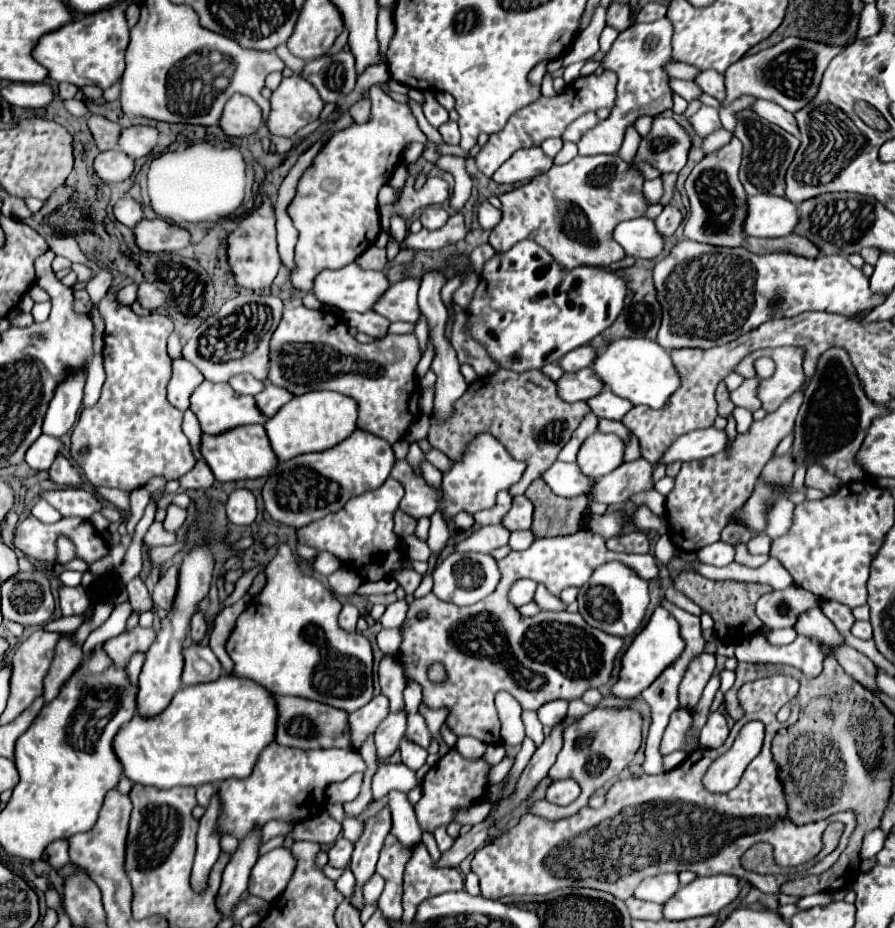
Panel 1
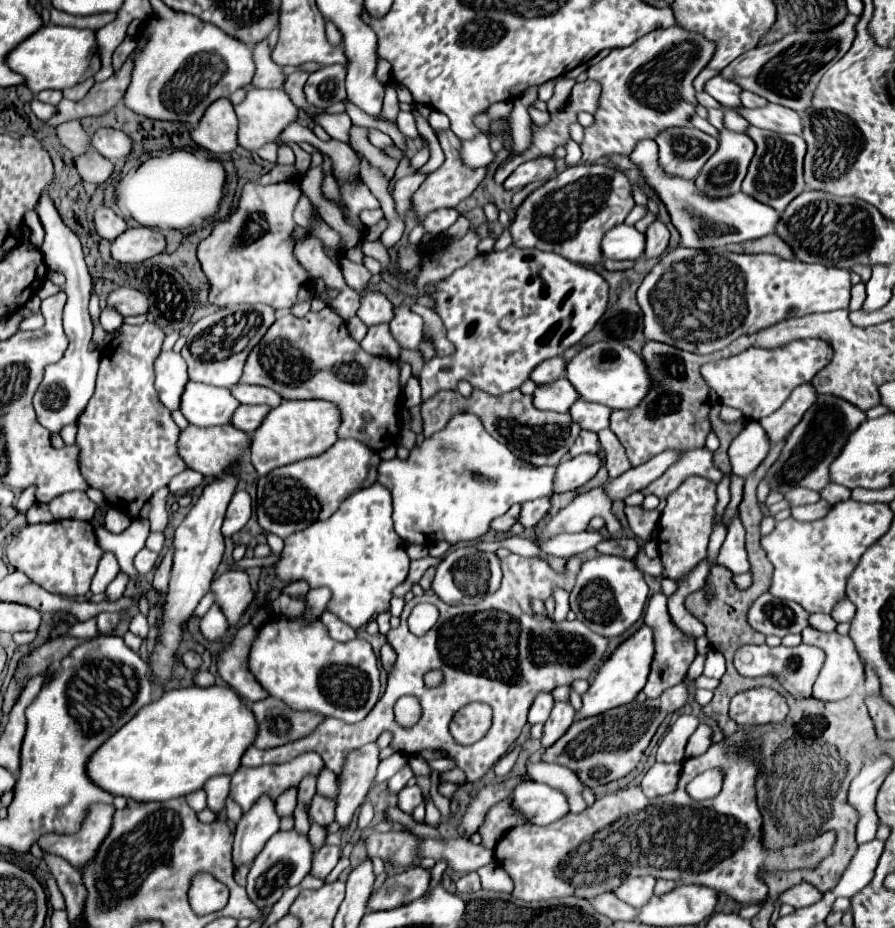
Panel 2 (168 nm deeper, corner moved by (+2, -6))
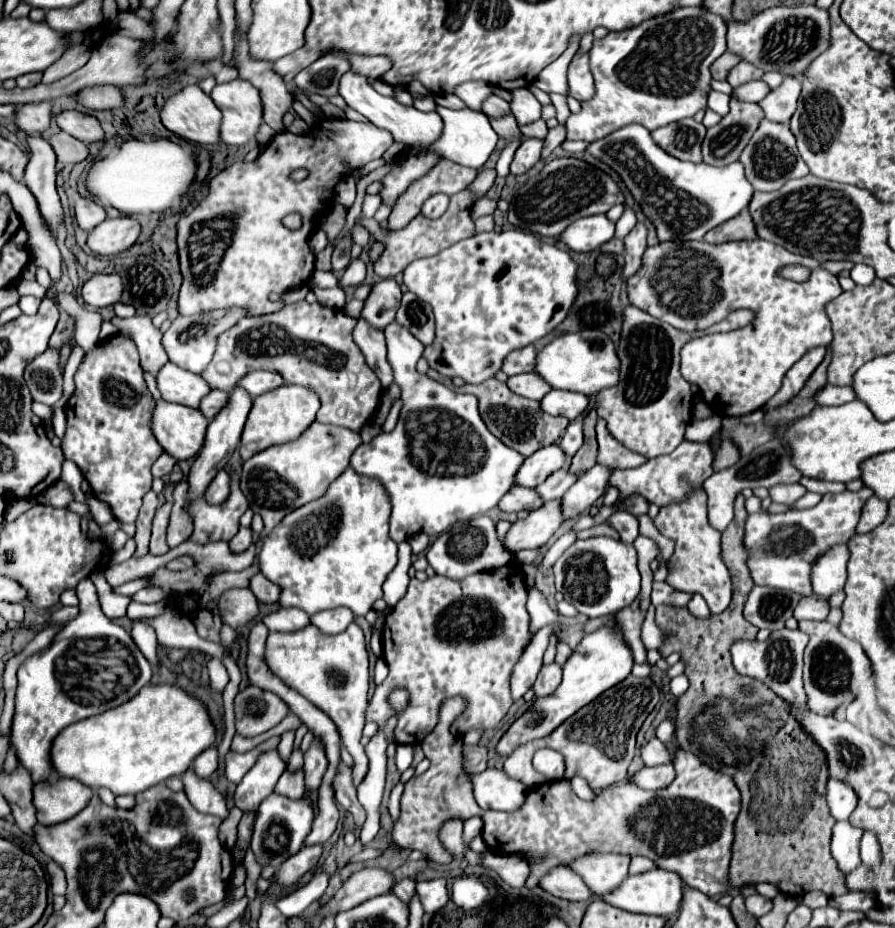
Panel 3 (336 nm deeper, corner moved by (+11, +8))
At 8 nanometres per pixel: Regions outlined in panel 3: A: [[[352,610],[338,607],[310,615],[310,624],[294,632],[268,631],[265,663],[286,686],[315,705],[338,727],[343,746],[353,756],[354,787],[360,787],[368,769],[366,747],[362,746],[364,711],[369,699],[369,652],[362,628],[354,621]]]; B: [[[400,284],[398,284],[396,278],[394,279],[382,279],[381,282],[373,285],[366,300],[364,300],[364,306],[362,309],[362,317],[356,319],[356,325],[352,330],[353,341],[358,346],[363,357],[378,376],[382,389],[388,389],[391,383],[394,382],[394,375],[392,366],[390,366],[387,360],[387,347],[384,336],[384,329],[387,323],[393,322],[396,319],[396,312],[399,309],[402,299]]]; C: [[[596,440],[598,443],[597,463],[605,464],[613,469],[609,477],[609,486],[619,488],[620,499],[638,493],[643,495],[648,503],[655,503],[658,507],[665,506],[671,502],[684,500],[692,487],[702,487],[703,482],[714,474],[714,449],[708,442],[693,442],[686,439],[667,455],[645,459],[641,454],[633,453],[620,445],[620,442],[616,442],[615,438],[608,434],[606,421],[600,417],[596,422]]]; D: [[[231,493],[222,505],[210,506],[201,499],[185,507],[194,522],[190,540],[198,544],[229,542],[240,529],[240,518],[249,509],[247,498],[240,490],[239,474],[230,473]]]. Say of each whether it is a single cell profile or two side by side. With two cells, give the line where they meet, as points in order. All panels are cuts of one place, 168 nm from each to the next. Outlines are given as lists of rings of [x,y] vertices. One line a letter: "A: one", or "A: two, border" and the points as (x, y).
A: two, border (353, 620), (344, 629), (332, 634), (324, 633), (316, 625), (310, 624)
B: two, border (361, 317), (372, 325), (383, 330)
C: two, border (646, 461), (634, 467), (613, 469)
D: one

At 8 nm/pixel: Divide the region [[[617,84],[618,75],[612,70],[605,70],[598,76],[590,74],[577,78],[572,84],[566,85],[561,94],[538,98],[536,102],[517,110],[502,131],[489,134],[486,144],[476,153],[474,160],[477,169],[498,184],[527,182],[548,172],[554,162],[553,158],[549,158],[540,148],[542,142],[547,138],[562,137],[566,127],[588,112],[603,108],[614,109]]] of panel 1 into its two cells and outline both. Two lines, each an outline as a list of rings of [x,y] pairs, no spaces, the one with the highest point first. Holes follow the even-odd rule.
[[[605,70],[603,74],[598,76],[590,74],[577,78],[572,84],[566,85],[561,94],[538,98],[536,102],[517,110],[509,118],[502,131],[489,134],[490,138],[488,138],[486,144],[480,148],[480,152],[476,153],[474,160],[477,169],[486,177],[492,177],[496,169],[521,148],[540,147],[547,138],[562,137],[566,127],[588,112],[596,112],[603,108],[614,109],[615,98],[617,98],[617,84],[618,75],[612,70]]]
[[[538,146],[521,148],[496,169],[492,180],[498,184],[527,182],[554,165],[553,158]]]

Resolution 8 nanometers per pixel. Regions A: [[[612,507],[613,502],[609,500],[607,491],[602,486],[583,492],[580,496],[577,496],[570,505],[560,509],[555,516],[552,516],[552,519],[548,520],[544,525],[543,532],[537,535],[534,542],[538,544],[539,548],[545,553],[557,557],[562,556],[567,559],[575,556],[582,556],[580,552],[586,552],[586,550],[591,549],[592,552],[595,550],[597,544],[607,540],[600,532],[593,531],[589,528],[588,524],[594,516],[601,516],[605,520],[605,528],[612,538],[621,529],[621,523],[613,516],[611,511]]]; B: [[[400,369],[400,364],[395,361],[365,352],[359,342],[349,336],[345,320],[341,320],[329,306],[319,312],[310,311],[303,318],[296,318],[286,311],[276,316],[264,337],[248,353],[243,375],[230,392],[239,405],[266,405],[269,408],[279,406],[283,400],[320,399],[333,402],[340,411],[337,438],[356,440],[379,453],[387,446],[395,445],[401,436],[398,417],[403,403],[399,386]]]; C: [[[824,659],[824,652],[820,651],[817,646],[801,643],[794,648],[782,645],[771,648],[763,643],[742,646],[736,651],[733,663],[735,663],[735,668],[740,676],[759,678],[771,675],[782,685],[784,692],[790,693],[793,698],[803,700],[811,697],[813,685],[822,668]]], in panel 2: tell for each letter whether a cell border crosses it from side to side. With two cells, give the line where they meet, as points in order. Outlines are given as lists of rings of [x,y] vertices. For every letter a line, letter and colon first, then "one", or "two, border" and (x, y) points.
A: two, border (589, 528), (578, 532), (558, 533), (538, 544)
B: two, border (239, 383), (271, 387), (283, 399)
C: one

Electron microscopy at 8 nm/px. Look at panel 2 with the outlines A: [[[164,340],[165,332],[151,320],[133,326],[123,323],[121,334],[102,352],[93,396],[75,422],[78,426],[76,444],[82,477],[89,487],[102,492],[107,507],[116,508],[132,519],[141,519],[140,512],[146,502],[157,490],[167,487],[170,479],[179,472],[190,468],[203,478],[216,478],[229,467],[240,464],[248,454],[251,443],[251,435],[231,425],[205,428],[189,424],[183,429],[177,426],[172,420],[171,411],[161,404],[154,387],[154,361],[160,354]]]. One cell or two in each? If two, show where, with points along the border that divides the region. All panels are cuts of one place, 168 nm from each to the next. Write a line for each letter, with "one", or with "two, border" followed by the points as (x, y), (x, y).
A: two, border (181, 429), (177, 435), (177, 455), (187, 467)

